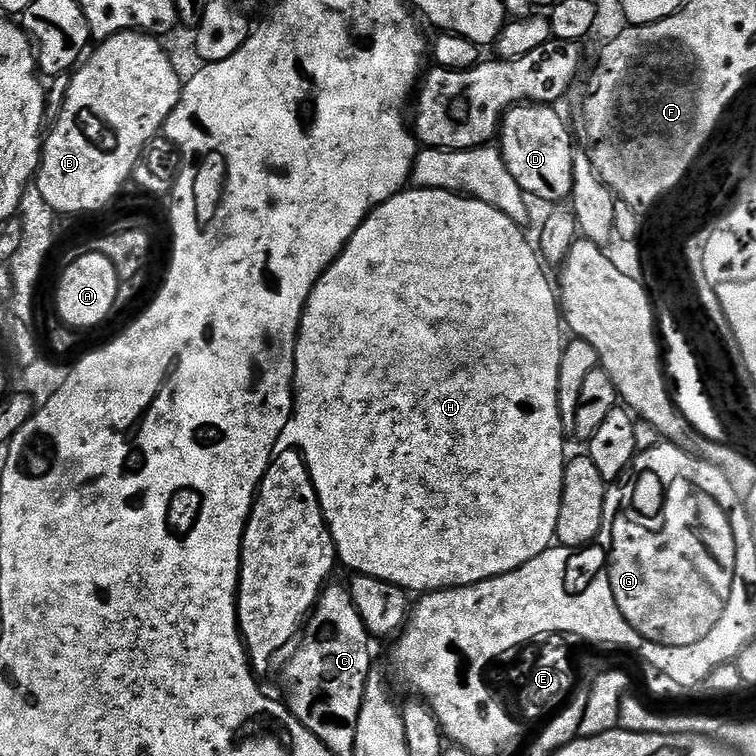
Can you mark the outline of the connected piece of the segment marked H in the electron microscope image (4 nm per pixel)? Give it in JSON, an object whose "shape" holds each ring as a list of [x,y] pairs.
{"shape":[[[409,187],[398,193],[394,198],[379,204],[374,211],[358,226],[354,238],[342,250],[342,254],[322,274],[322,278],[314,286],[310,298],[304,307],[300,319],[300,332],[296,335],[296,378],[294,381],[294,399],[292,402],[292,420],[286,422],[283,439],[288,440],[287,447],[304,457],[310,478],[314,482],[314,490],[318,494],[318,502],[322,506],[324,521],[328,533],[336,547],[336,554],[341,565],[349,568],[349,573],[378,578],[387,584],[404,589],[409,594],[427,594],[441,592],[443,588],[465,588],[478,582],[486,582],[495,576],[510,574],[510,570],[518,570],[530,562],[530,558],[538,558],[556,540],[558,526],[558,510],[562,502],[564,489],[564,439],[566,433],[562,426],[560,407],[558,406],[558,370],[562,366],[562,354],[566,343],[566,332],[562,327],[562,309],[558,303],[558,292],[548,281],[545,265],[542,263],[537,249],[524,237],[525,229],[516,224],[502,210],[492,204],[477,200],[467,194],[447,192],[446,190],[430,190],[429,188]]]}

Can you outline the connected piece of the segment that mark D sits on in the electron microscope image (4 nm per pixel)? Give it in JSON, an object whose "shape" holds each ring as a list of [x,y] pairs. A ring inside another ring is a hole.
{"shape":[[[517,104],[516,107],[508,109],[502,117],[502,127],[498,132],[498,147],[500,154],[503,156],[506,166],[510,170],[510,174],[514,174],[514,182],[518,182],[518,186],[525,192],[525,194],[531,194],[537,196],[540,200],[556,200],[552,202],[564,202],[572,195],[572,183],[574,182],[574,162],[577,158],[577,153],[572,152],[572,136],[568,133],[568,124],[562,117],[556,113],[555,107],[546,104]]]}

